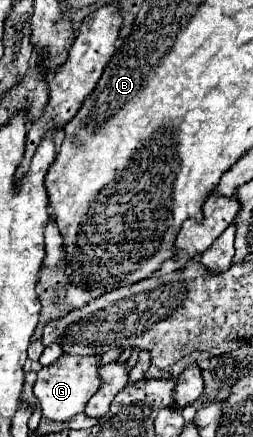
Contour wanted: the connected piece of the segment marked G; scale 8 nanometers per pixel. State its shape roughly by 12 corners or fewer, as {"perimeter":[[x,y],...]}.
{"perimeter":[[100,355],[38,371],[42,417],[68,421],[100,389]]}

